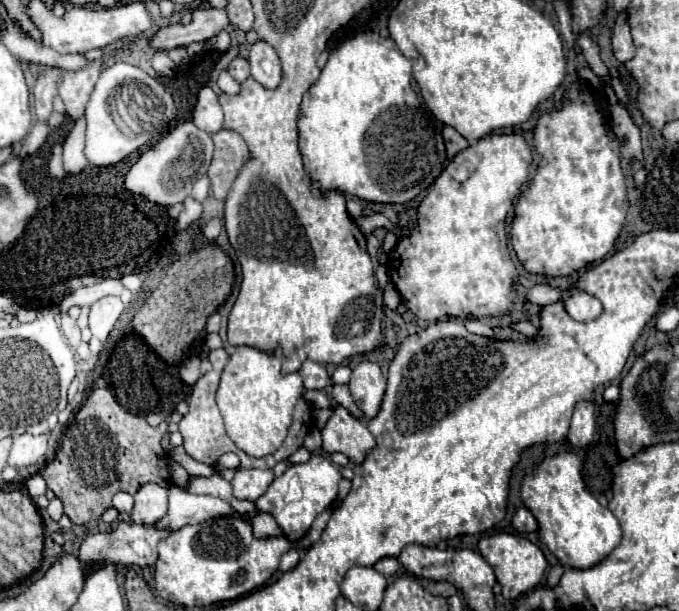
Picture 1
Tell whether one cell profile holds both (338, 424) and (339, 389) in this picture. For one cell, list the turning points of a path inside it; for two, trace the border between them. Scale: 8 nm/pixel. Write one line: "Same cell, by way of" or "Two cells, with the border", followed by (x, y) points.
Two cells, with the border (334, 404), (343, 406), (346, 410), (350, 411), (352, 416), (361, 421), (364, 420)

